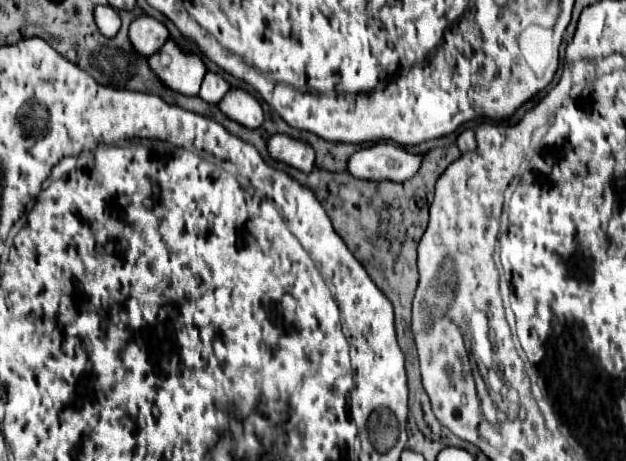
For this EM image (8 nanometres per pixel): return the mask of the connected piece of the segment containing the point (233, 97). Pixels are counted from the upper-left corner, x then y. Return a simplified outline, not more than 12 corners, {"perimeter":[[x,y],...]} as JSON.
{"perimeter":[[232,88],[218,108],[232,120],[260,128],[264,110],[244,88]]}

